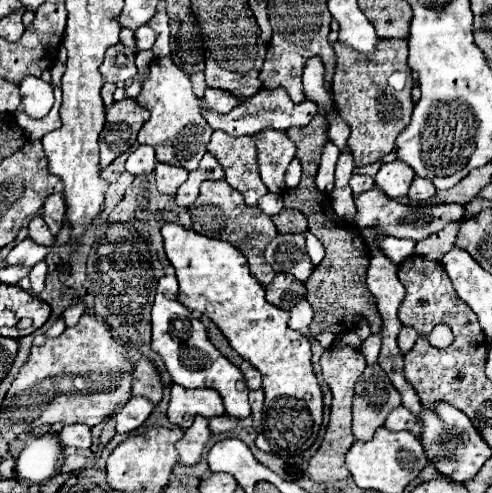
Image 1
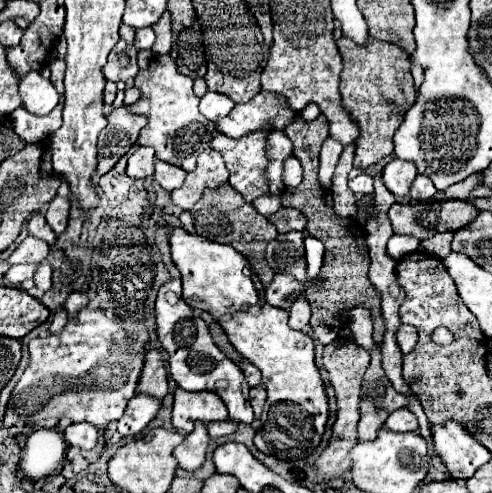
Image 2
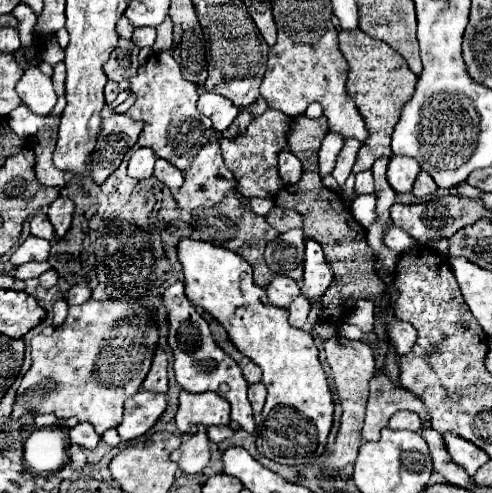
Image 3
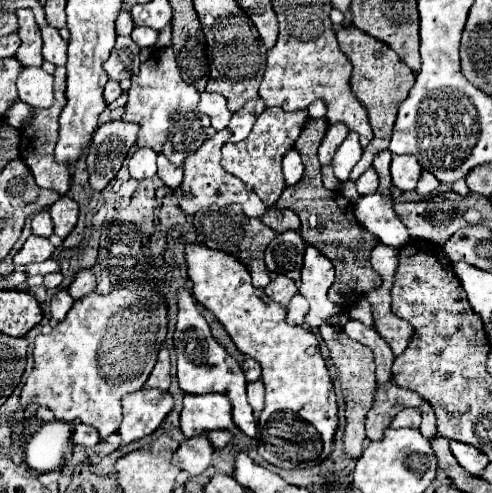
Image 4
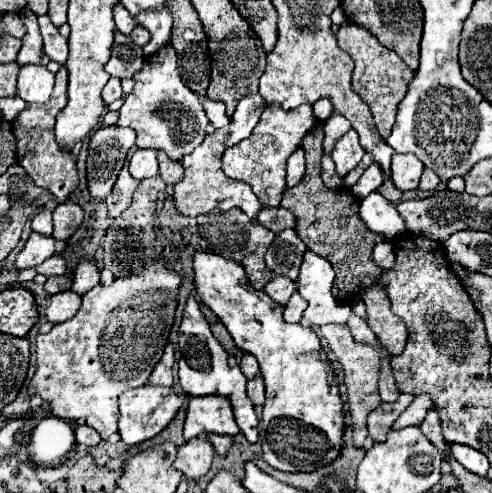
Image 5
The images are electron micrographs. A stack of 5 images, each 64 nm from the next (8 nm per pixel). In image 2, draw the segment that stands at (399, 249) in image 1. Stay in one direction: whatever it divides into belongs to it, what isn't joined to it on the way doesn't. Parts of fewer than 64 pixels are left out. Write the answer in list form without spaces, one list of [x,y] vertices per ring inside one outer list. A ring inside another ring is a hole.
[[[394,234],[388,240],[388,254],[394,260],[404,258],[408,252],[414,252],[416,248],[418,248],[418,240],[416,238],[410,238],[410,236],[398,236],[398,234]]]

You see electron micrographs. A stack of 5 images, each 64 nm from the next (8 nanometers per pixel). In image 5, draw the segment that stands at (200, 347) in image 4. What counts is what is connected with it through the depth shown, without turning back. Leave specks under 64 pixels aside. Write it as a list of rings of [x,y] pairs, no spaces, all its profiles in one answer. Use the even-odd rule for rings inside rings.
[[[192,296],[186,302],[184,320],[180,324],[180,350],[182,350],[182,358],[180,358],[178,376],[180,376],[182,390],[188,396],[224,396],[224,398],[228,398],[232,402],[234,416],[236,416],[236,422],[238,422],[242,434],[250,442],[256,442],[258,440],[258,416],[254,412],[252,400],[246,396],[246,376],[240,372],[238,362],[212,336],[210,326],[206,322],[204,314],[200,312],[198,302]]]

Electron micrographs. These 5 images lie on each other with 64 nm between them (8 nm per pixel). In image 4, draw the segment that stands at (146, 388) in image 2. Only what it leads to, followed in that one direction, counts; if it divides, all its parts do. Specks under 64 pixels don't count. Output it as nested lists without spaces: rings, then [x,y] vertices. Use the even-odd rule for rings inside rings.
[[[168,348],[160,350],[158,362],[156,362],[156,366],[144,386],[146,388],[160,388],[160,390],[170,388],[170,350]]]

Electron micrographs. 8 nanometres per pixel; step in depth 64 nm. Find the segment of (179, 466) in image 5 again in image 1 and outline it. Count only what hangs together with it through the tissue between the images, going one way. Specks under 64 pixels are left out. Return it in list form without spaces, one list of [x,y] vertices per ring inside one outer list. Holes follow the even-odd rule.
[[[198,416],[194,420],[192,428],[188,428],[186,434],[184,434],[184,438],[176,444],[176,450],[180,454],[180,464],[184,464],[184,466],[198,464],[208,438],[210,438],[208,420],[204,420],[202,416]]]

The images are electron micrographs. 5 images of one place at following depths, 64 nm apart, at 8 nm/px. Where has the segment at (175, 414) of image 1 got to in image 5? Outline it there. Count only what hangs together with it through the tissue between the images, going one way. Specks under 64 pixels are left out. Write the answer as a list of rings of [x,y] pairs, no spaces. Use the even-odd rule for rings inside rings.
[[[204,396],[204,398],[190,398],[186,424],[184,424],[184,438],[190,440],[200,434],[226,434],[236,436],[240,432],[232,404],[222,396]]]

